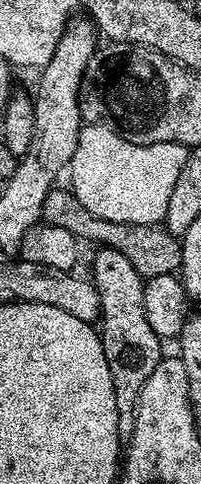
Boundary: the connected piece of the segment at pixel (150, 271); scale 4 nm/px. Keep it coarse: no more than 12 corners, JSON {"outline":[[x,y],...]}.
{"outline":[[66,187],[43,220],[112,248],[144,278],[178,273],[181,240],[159,224],[109,222]]}

